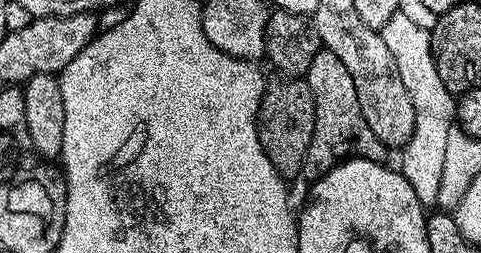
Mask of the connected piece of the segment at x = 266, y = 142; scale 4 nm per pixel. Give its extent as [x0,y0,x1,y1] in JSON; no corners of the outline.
[255,76,315,180]

